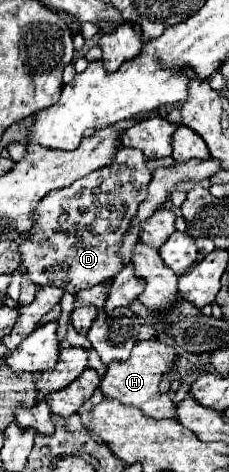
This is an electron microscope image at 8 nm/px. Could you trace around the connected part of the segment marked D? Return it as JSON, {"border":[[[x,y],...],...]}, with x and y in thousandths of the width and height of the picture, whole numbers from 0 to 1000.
{"border":[[[524,311],[507,328],[507,345],[489,354],[410,362],[384,375],[341,379],[314,388],[297,400],[227,405],[227,413],[201,413],[166,430],[166,460],[148,468],[148,485],[131,489],[131,502],[96,515],[96,561],[114,566],[122,587],[157,604],[236,604],[306,621],[341,621],[358,612],[393,612],[410,604],[454,600],[463,591],[507,587],[541,557],[524,544],[524,523],[541,494],[559,489],[576,464],[594,460],[603,434],[638,422],[646,413],[646,388],[664,371],[638,354],[638,337],[611,320],[568,316],[568,311]]]}

